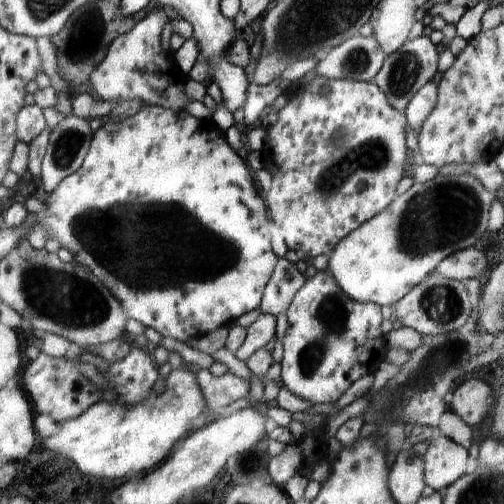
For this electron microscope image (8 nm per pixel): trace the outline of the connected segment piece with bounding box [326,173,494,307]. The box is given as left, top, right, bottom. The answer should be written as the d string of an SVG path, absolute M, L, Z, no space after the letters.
M468 173L438 174L432 180L414 183L379 215L367 220L344 238L339 247L331 252L326 270L353 301L392 307L422 283L446 256L474 247L474 243L488 230L488 212L492 202L492 191Z

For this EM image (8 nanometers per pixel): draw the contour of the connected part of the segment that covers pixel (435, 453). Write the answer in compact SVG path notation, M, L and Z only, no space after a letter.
M434 436L422 458L425 462L425 480L436 492L455 483L466 468L466 448L448 437Z

